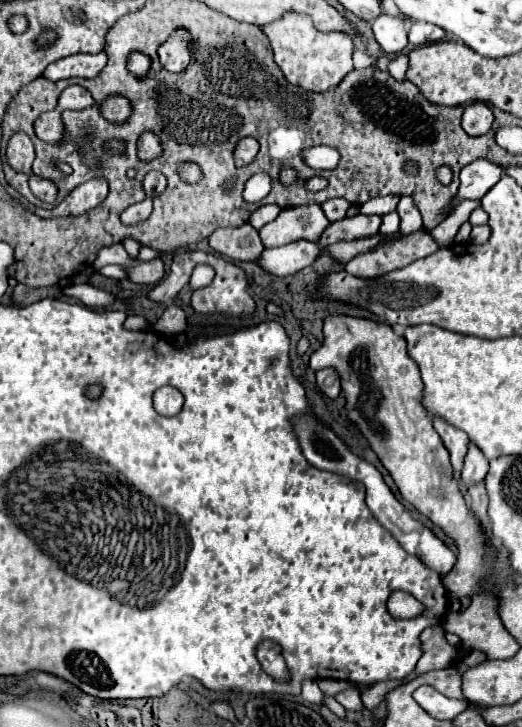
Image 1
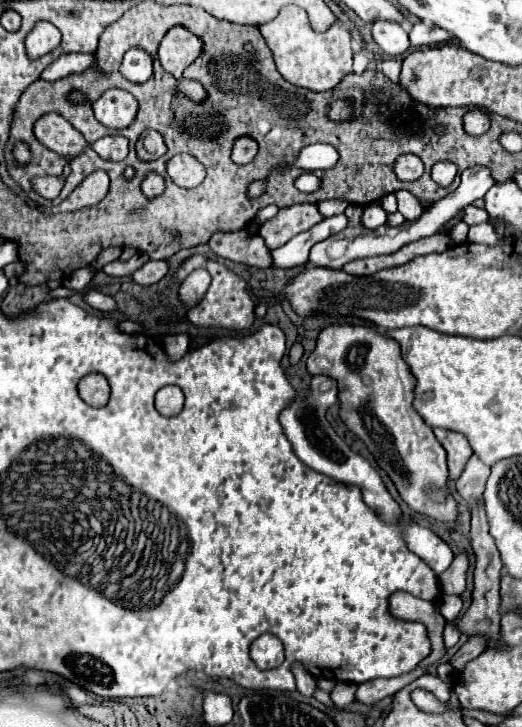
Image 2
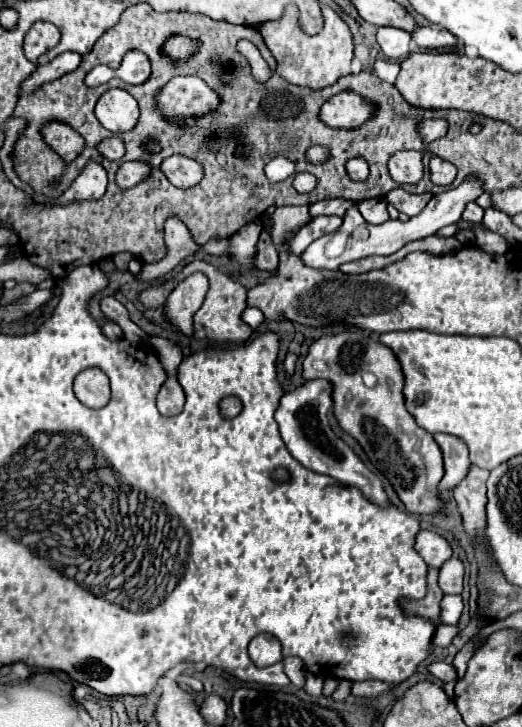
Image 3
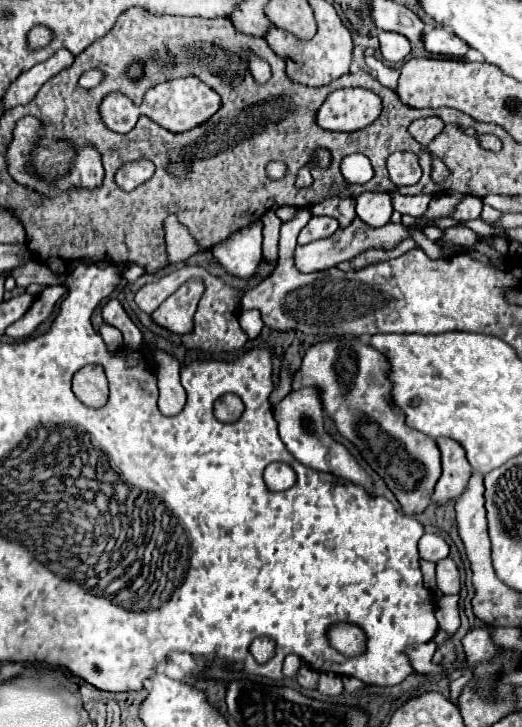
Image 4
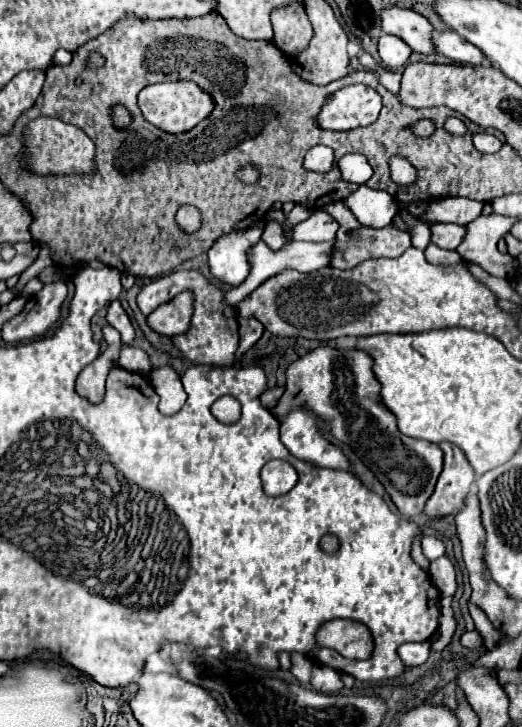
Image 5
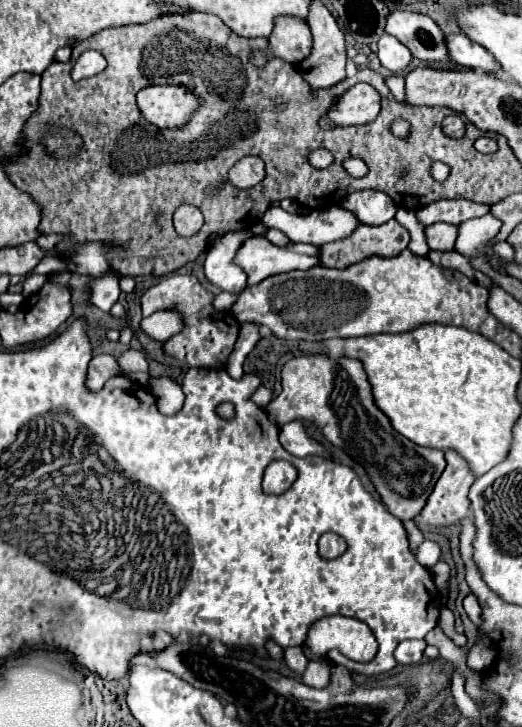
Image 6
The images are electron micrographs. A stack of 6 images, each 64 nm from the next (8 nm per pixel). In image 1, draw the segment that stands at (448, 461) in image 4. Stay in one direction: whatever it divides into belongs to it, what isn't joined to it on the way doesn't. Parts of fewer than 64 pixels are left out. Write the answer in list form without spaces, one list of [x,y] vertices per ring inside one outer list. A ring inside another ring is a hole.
[[[440,416],[434,418],[434,428],[440,434],[444,446],[448,448],[454,472],[458,474],[462,470],[462,462],[464,462],[464,456],[466,456],[466,450],[468,450],[468,434],[460,428],[448,424],[446,420],[440,420]]]

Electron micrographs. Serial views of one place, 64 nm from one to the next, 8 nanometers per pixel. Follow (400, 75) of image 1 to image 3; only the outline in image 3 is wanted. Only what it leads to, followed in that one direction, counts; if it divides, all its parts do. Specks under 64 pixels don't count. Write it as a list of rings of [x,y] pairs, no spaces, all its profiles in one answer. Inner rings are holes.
[[[376,60],[376,62],[374,62],[374,72],[376,72],[384,82],[394,84],[394,82],[396,82],[396,76],[398,76],[398,72],[400,72],[400,64],[398,64],[398,62],[392,62],[392,60]]]

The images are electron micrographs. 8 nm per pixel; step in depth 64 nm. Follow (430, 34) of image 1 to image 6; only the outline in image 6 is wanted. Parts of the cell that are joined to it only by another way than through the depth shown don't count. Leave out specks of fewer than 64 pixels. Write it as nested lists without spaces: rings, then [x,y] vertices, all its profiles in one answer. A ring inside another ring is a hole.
[[[448,34],[444,36],[444,40],[448,40],[448,54],[450,58],[466,68],[472,70],[480,70],[480,72],[498,72],[500,68],[496,66],[492,54],[482,48],[480,44],[468,40],[462,34]]]

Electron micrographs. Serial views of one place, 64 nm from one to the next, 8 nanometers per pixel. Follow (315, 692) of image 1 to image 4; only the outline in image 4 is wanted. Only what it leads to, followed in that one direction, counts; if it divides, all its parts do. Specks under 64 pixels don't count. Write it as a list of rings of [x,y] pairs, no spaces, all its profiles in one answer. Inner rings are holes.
[[[288,656],[288,658],[284,660],[284,676],[296,680],[296,672],[298,672],[300,664],[302,664],[302,660],[300,660],[298,656]]]

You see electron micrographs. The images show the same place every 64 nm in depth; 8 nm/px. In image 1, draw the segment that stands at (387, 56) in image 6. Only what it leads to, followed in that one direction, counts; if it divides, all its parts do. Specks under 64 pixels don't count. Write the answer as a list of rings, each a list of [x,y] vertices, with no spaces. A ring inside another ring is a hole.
[[[378,16],[372,22],[372,30],[378,44],[388,54],[400,54],[408,46],[408,32],[404,28],[404,18],[400,16]]]

